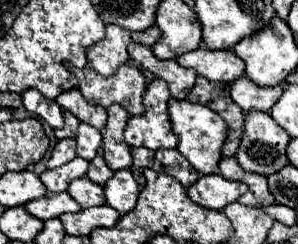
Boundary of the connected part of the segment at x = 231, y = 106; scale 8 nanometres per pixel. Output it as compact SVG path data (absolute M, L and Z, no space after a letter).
M198 76L194 88L188 94L190 102L198 102L202 106L208 106L210 110L218 112L226 124L228 124L228 138L222 146L222 156L234 156L240 144L242 136L242 122L244 122L244 112L234 100L230 98L230 88L224 82L210 82L202 76Z

